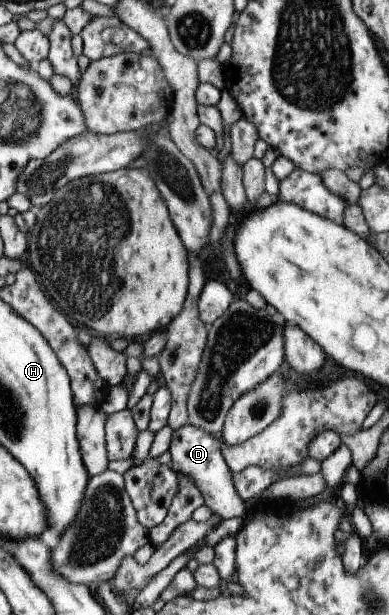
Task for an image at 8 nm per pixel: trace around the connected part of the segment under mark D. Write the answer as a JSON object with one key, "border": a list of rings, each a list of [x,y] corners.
{"border":[[[185,423],[171,434],[168,466],[175,475],[187,476],[195,484],[197,491],[201,494],[203,504],[212,514],[217,515],[221,520],[243,517],[246,505],[233,487],[233,473],[225,463],[220,446],[221,438],[218,435],[207,433],[201,428]]]}

